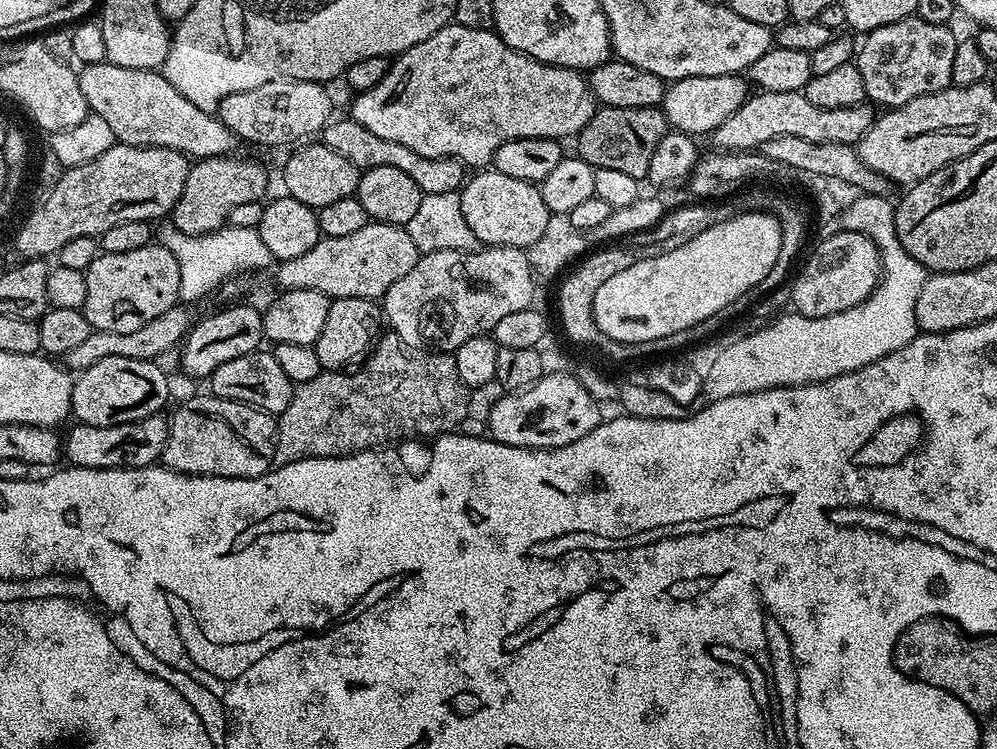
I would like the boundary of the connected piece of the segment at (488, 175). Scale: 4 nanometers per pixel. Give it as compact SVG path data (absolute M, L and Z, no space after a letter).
M480 170L459 189L462 215L484 246L527 250L545 233L550 215L539 187L522 178L509 178L495 170Z

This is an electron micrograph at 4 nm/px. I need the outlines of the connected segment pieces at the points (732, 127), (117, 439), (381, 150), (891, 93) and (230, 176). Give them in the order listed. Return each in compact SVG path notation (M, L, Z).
M757 91L749 95L744 105L722 126L718 126L710 134L717 149L726 152L743 152L745 150L763 149L767 140L776 136L793 136L806 138L811 144L850 144L859 145L866 130L878 115L877 109L871 103L865 102L858 106L842 106L838 110L822 110L822 106L814 106L803 91L798 92L765 92Z
M160 414L118 426L73 425L62 440L63 459L73 468L151 468L160 460L168 437L168 420Z
M351 118L339 120L333 119L322 133L322 142L334 150L334 154L342 154L346 162L354 162L358 169L373 168L374 166L394 166L394 170L402 170L402 174L407 174L409 178L414 178L418 182L421 192L428 194L442 194L443 192L457 191L465 183L465 165L459 160L450 158L426 158L422 154L414 154L414 150L409 150L402 146L402 142L386 142L386 138L378 138L378 134L370 134L366 126L358 126L358 122Z
M913 14L905 20L890 22L890 26L878 26L878 30L867 33L863 37L864 45L859 45L854 57L854 63L862 74L865 97L873 105L885 109L900 108L922 94L941 92L949 87L958 39L957 33L951 30L947 24L934 25Z
M240 154L196 160L186 174L182 198L178 198L170 213L171 227L191 236L216 232L228 224L228 215L230 210L234 210L234 206L260 200L267 188L268 172L256 160L243 160Z

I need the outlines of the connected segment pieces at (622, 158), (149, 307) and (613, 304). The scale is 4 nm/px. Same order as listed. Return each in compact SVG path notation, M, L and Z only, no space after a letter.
M597 107L594 118L582 126L582 130L574 137L575 155L584 160L591 168L605 168L606 170L619 170L630 174L630 178L643 181L650 170L650 158L654 155L654 149L658 142L670 131L668 119L664 117L659 107L654 108L605 108Z
M159 242L142 246L142 250L129 250L127 254L105 252L96 256L84 277L86 302L82 311L97 332L130 334L130 330L146 326L150 318L177 307L180 300L180 263Z
M739 212L726 222L710 226L684 246L658 257L642 258L632 266L611 275L599 287L593 302L593 320L599 335L614 343L654 342L668 334L686 331L690 326L718 314L742 294L753 291L770 274L782 246L780 221L770 212Z

